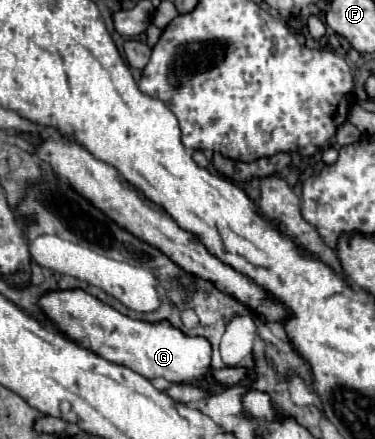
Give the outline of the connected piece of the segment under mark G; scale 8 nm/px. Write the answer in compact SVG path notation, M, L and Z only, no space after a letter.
M74 288L74 290L52 290L40 296L38 306L44 316L72 342L78 342L82 348L114 362L122 364L148 380L164 378L176 384L200 384L210 388L216 384L210 368L212 346L204 336L188 336L168 320L160 322L142 322L132 320L112 306L104 304L96 296Z

